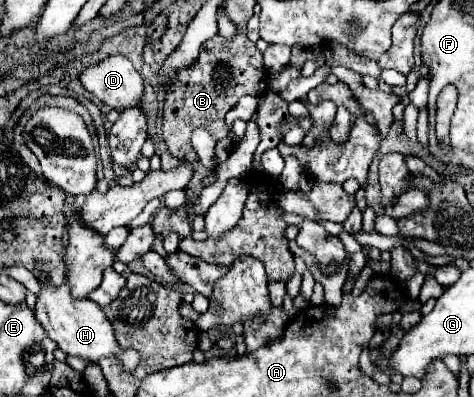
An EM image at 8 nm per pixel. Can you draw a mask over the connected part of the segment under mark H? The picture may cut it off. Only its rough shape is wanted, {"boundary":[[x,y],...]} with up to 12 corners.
{"boundary":[[40,284],[34,316],[68,356],[122,370],[140,364],[120,348],[102,308],[68,286]]}

